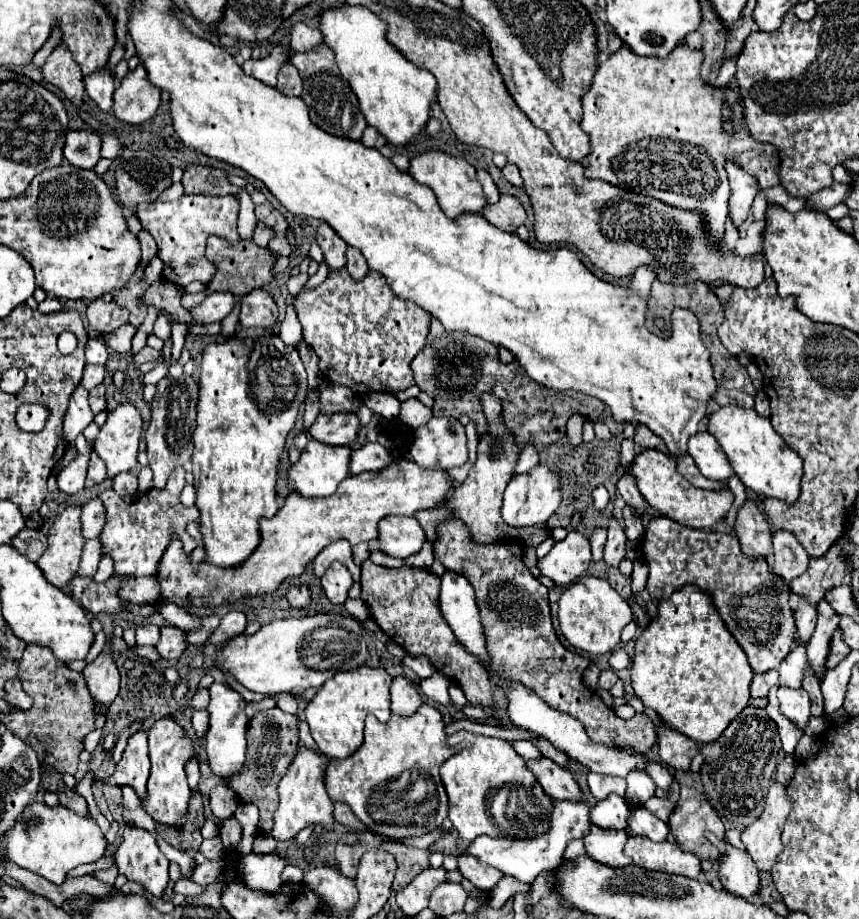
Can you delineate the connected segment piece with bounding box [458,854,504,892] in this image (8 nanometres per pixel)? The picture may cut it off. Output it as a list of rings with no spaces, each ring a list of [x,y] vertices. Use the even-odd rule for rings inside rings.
[[[466,854],[458,856],[458,870],[464,874],[466,880],[470,880],[476,888],[480,888],[484,892],[492,890],[498,884],[498,880],[504,876],[504,874],[500,874],[500,870],[496,870],[492,866],[484,866],[476,858],[466,856]]]

